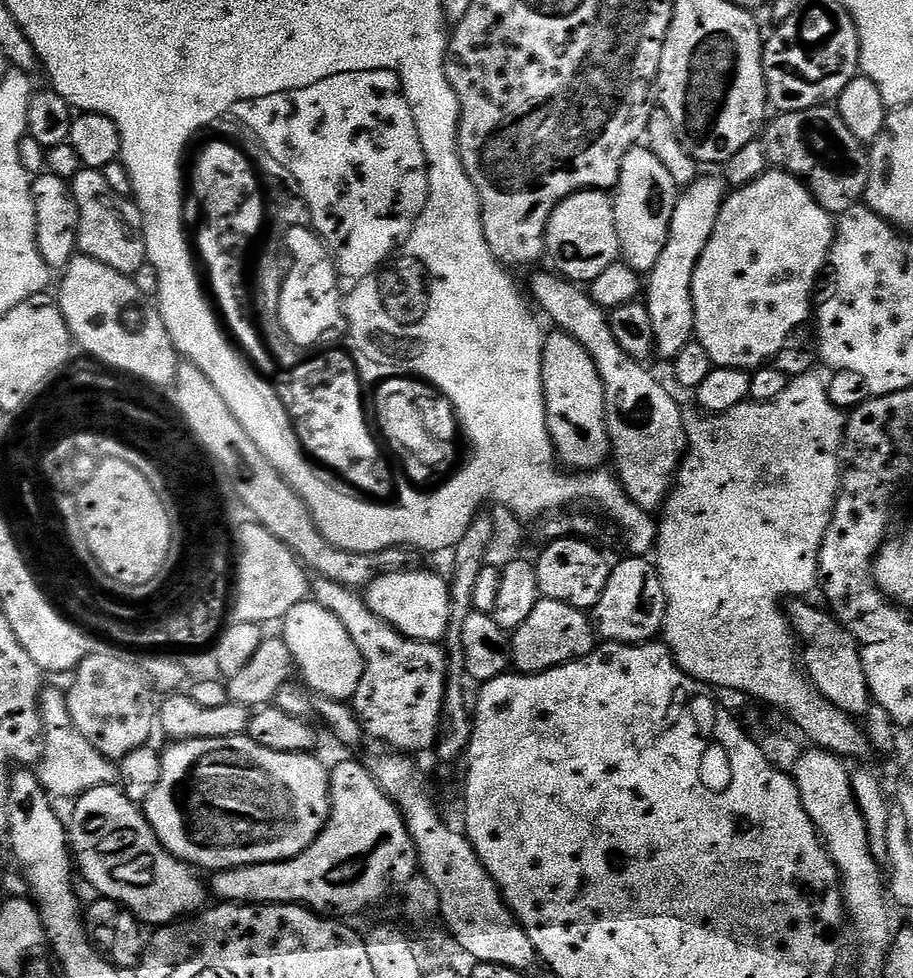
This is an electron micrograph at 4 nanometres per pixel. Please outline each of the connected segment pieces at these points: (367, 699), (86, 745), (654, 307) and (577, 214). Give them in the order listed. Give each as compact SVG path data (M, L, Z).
M316 576L310 584L310 596L316 603L321 604L326 610L330 610L330 614L334 614L334 618L338 618L338 622L342 622L342 626L346 626L346 634L350 634L350 638L354 638L354 644L358 646L358 650L364 659L364 673L358 682L358 690L354 697L354 709L358 715L360 722L363 724L363 731L373 736L376 740L381 740L384 744L389 744L393 753L401 754L417 754L416 752L424 752L435 745L440 735L440 721L444 715L444 695L448 690L448 653L439 643L431 644L425 640L411 640L403 636L398 630L391 628L382 618L378 618L378 614L374 614L374 610L370 610L367 599L357 589L347 588L338 582L334 582L325 576Z
M49 685L40 694L40 714L44 717L44 757L38 765L40 784L53 797L72 796L78 798L83 792L94 790L98 786L116 784L118 768L113 761L104 757L74 726L68 713L68 698L63 691Z
M702 174L689 188L683 189L677 195L668 241L658 257L658 262L646 276L646 307L650 314L650 322L654 326L656 356L664 359L664 362L671 362L680 353L682 346L694 339L694 270L702 258L702 250L706 250L714 234L714 226L718 222L718 214L722 210L726 195L725 181L719 175L716 176Z
M604 190L575 192L560 201L550 214L544 246L549 257L560 256L559 275L573 282L590 282L621 259L620 239L614 222L613 197Z

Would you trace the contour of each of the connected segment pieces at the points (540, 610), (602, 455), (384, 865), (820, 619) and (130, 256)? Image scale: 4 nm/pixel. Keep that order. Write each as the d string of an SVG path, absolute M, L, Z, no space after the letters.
M541 599L534 606L530 618L522 622L516 631L511 633L512 663L520 674L535 674L581 660L598 646L596 625L592 623L587 611L566 606L566 602L554 602Z
M549 331L544 337L542 350L542 382L548 429L559 463L565 469L577 472L603 469L604 459L609 459L612 450L612 439L608 433L604 387L602 378L598 378L594 358L590 358L590 354L586 354L586 350L566 333Z
M356 760L331 765L328 785L332 791L332 809L326 826L313 844L289 860L217 871L212 884L210 880L211 895L213 892L217 901L230 904L299 904L325 918L348 918L344 916L356 916L382 903L395 884L404 886L417 875L415 844L408 833L407 822L395 801L380 788L371 767L363 768Z
M796 598L786 608L793 633L799 637L802 645L802 662L803 665L804 662L806 664L806 674L816 689L834 706L838 706L838 710L842 710L847 716L862 718L873 707L874 701L869 683L866 682L859 644L852 632L833 614L808 602L807 599Z
M83 168L70 183L80 215L79 251L118 270L124 276L135 277L136 271L148 263L144 219L140 217L139 207L129 197L115 192L110 182L106 182L103 171Z

